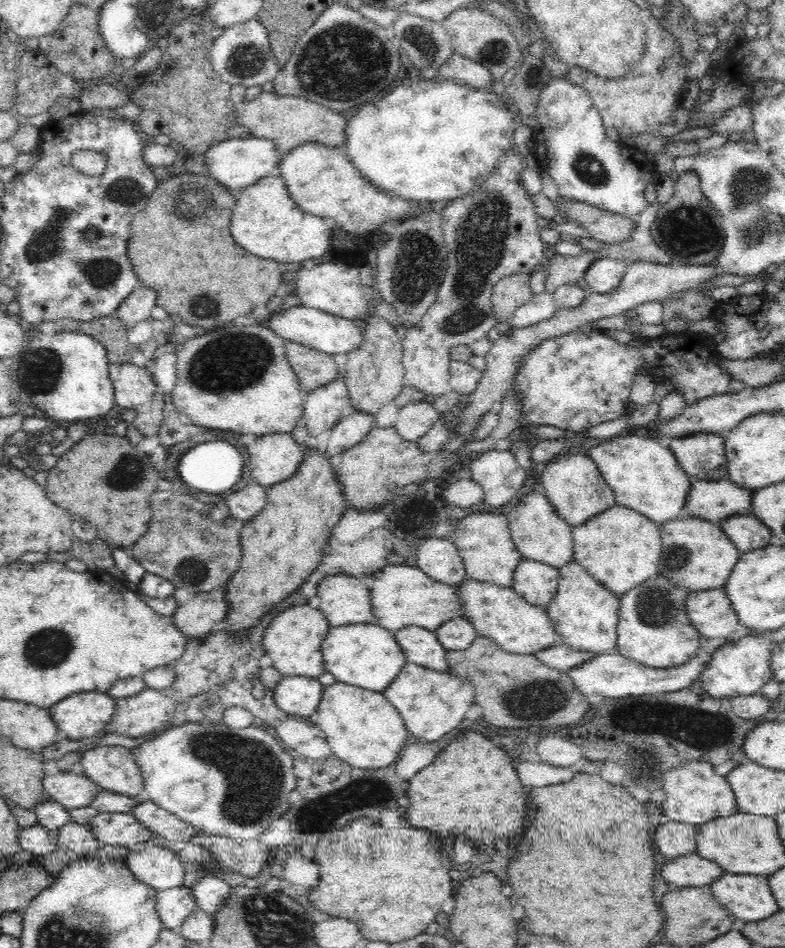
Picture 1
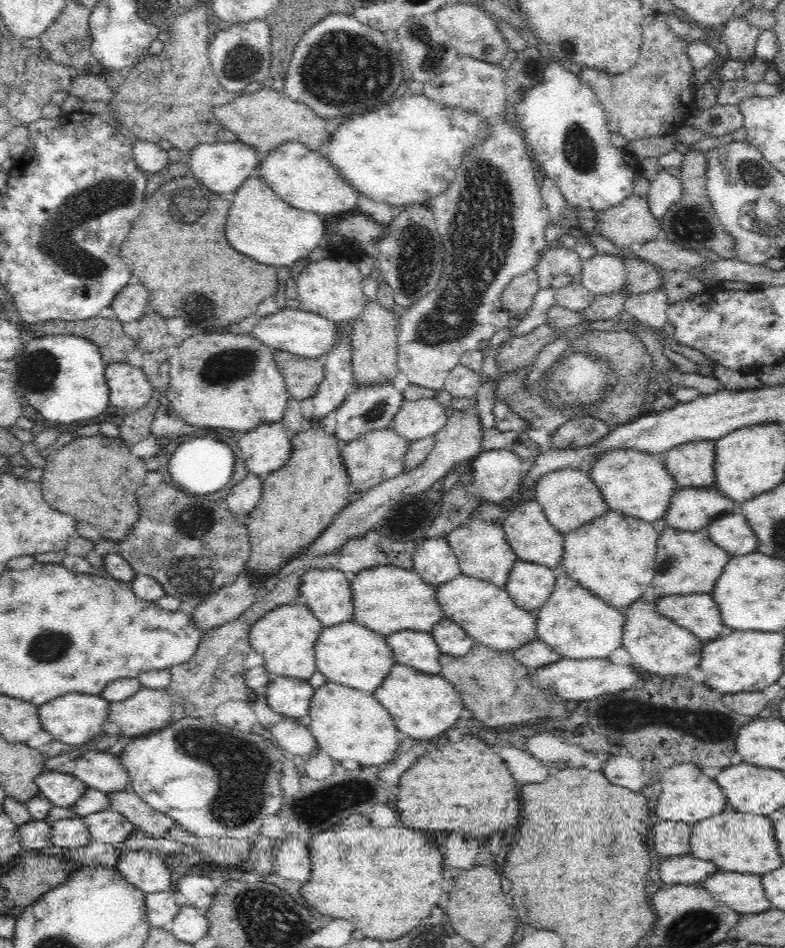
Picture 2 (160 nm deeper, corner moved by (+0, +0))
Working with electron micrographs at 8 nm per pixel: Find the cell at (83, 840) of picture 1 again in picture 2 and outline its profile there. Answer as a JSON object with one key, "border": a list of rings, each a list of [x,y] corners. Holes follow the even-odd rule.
{"border":[[[81,817],[57,820],[51,824],[51,844],[58,848],[82,848],[90,844],[88,827]]]}

